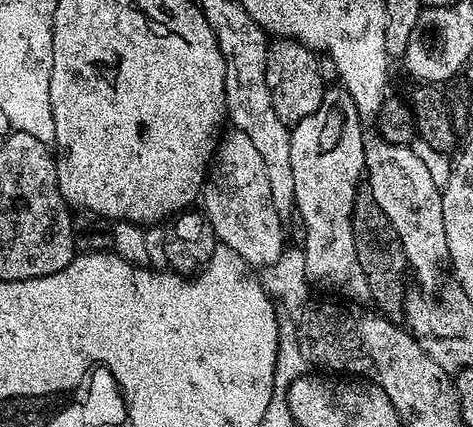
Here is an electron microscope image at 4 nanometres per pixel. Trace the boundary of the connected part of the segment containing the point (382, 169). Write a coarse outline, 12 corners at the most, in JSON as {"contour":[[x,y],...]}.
{"contour":[[364,133],[365,182],[425,289],[448,261],[443,196],[411,146]]}

